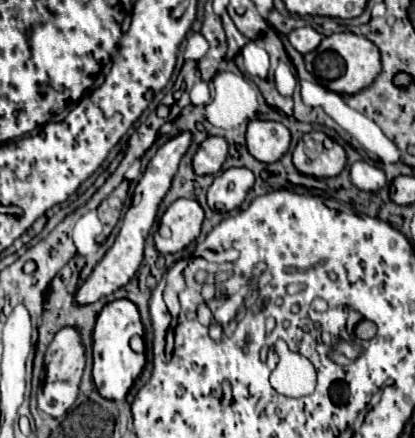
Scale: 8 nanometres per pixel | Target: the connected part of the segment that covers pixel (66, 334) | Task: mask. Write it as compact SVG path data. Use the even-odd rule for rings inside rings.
M64 326L62 330L56 332L54 340L50 342L48 350L46 350L46 382L42 386L42 390L38 392L38 408L54 418L60 418L68 412L68 408L74 404L76 396L78 396L78 384L82 378L82 370L84 370L84 346L82 346L82 338L78 328L74 326Z

